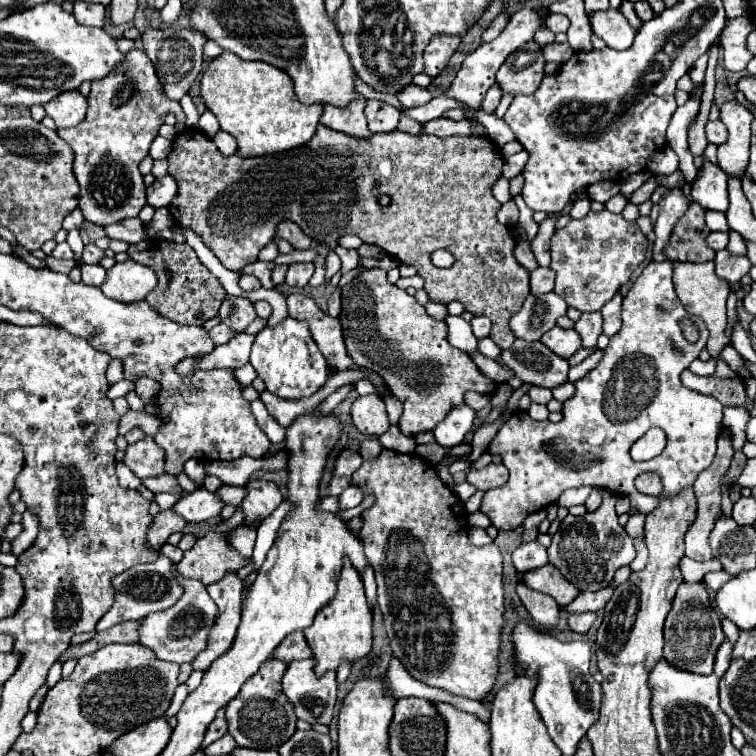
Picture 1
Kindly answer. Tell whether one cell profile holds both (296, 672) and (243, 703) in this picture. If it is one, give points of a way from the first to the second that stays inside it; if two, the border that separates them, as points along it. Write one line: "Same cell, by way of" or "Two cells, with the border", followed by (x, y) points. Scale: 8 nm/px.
Two cells, with the border (287, 664), (285, 674), (281, 679), (282, 694), (288, 699), (290, 706), (293, 706), (298, 720)

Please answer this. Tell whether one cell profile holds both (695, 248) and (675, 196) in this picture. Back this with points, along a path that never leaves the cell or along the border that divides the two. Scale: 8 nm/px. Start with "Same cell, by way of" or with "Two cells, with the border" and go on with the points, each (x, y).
Two cells, with the border (670, 262), (666, 250), (669, 246), (671, 235), (677, 221), (685, 214), (691, 201)

